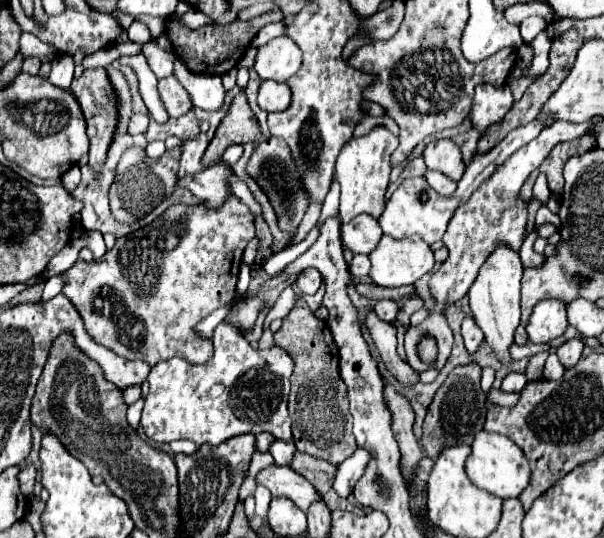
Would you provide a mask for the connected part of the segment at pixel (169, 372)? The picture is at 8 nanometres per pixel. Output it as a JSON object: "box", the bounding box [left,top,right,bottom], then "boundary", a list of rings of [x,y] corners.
{"box":[140,320,294,446],"boundary":[[[228,320],[216,326],[212,342],[214,356],[206,364],[170,358],[158,362],[150,370],[150,392],[140,420],[144,434],[156,444],[170,444],[172,440],[186,438],[198,446],[204,442],[216,446],[232,436],[248,432],[270,432],[278,440],[292,440],[288,396],[294,362],[290,354],[280,346],[254,350]]]}

